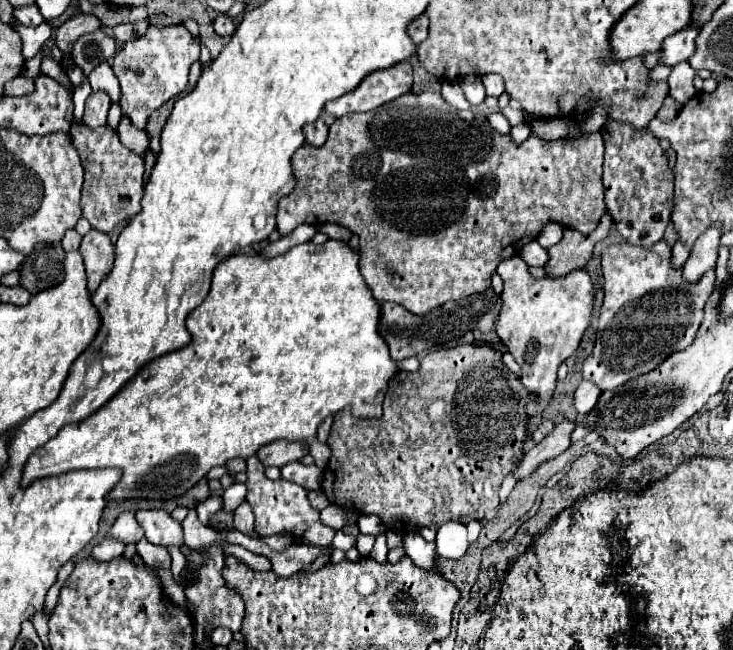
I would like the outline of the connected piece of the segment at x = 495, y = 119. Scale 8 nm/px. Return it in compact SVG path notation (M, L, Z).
M501 112L492 113L488 115L487 120L491 127L501 134L508 134L511 126L508 120L503 116Z

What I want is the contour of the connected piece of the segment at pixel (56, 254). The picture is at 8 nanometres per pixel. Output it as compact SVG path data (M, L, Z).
M61 243L45 245L41 251L33 251L19 269L23 287L37 293L63 281L63 257L65 251Z

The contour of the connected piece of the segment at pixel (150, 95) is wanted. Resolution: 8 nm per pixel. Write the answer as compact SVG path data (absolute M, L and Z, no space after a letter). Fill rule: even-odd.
M151 25L145 37L125 43L115 55L111 67L121 85L121 109L137 129L145 129L147 119L155 109L187 89L189 67L199 59L199 47L199 39L193 37L183 25Z

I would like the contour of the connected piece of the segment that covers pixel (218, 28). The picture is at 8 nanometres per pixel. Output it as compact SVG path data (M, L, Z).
M219 15L215 19L213 27L215 27L215 33L221 35L221 37L231 37L235 33L235 23L233 23L233 19L229 15Z

